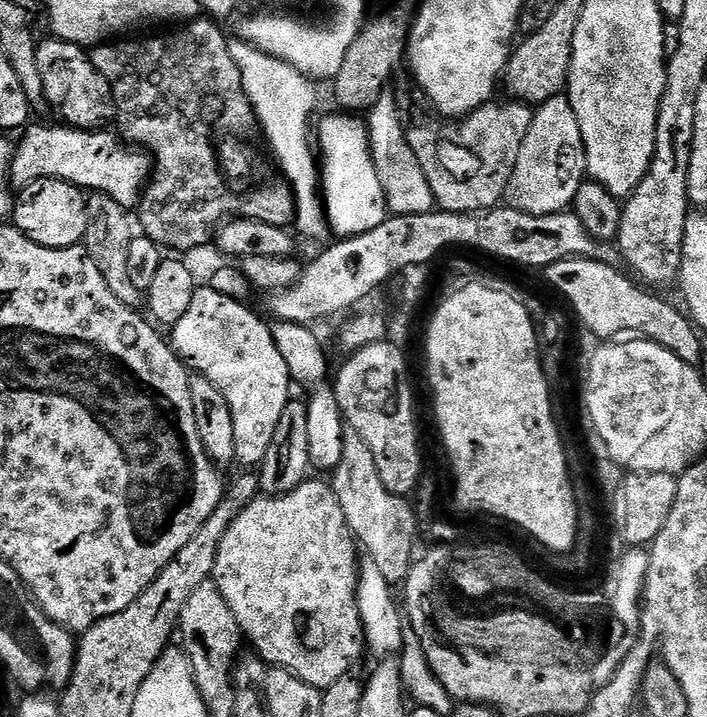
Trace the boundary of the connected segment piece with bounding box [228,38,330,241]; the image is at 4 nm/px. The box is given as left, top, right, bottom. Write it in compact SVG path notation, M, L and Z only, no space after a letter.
M229 39L228 49L230 58L234 58L234 66L238 66L238 74L242 74L242 86L246 90L246 98L250 98L259 131L264 131L272 147L272 156L280 167L279 175L290 186L296 199L295 231L300 231L308 240L327 241L327 236L330 236L328 211L324 208L322 173L314 147L314 120L312 124L317 85L311 76L303 76L294 66L258 50L247 40Z

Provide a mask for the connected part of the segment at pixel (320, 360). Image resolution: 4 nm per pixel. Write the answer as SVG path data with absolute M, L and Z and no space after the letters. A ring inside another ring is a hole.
M276 320L269 325L269 328L275 346L281 351L282 358L286 361L287 370L293 383L299 387L301 385L308 394L306 403L310 466L313 469L318 468L325 472L331 472L342 458L342 442L346 426L338 406L335 387L329 380L330 368L328 372L324 348L319 338L312 332L314 330L307 325ZM327 376L328 381L326 381Z

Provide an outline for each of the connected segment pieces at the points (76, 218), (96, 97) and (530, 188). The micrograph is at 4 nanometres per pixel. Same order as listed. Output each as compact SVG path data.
M42 178L19 189L12 205L11 223L30 242L47 248L75 248L83 245L88 221L88 196L85 189L58 178Z
M55 38L47 39L41 39L36 46L38 50L38 74L42 74L46 104L49 104L64 119L61 121L65 125L85 130L107 129L116 118L116 103L110 82L106 82L106 78L102 78L102 74L94 66L91 55L81 45Z
M561 94L539 105L533 113L526 140L520 144L514 174L505 181L503 203L520 213L535 217L563 212L572 205L574 194L585 183L588 160L582 142L581 127L567 95Z

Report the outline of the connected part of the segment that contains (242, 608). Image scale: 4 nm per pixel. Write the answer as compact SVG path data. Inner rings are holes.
M306 478L285 496L261 494L252 500L222 534L212 579L226 598L226 606L234 610L247 643L249 640L256 647L256 656L264 664L290 670L302 682L323 690L356 668L366 645L357 597L361 557L356 556L356 538L331 483L312 479Z

